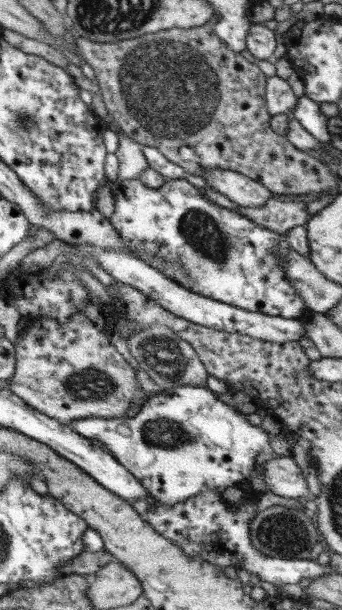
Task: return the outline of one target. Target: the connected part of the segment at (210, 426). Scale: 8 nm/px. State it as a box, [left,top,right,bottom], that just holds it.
[71,385,276,505]

